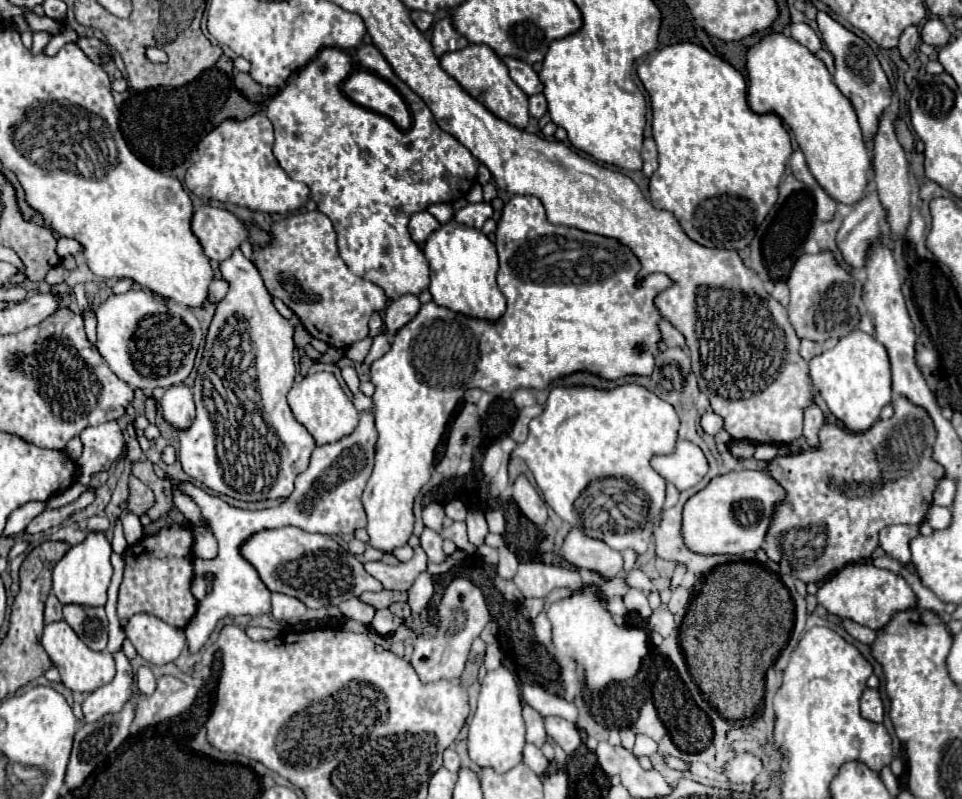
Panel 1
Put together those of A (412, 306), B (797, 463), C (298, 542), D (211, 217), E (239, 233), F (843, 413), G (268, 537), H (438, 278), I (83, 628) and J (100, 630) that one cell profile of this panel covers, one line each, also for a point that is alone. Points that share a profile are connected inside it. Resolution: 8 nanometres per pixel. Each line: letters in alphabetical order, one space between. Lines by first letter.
A
B
C G
D E
F
H
I J

